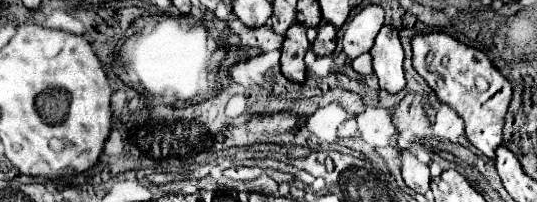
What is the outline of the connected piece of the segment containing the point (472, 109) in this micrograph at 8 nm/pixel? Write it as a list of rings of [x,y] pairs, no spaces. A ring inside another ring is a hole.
[[[445,33],[417,35],[413,45],[413,69],[427,81],[427,85],[437,93],[439,101],[457,111],[465,121],[465,133],[473,147],[477,147],[485,157],[493,159],[495,149],[501,145],[501,129],[505,123],[505,113],[513,97],[511,83],[489,63],[489,59],[473,47],[465,47],[457,39]]]

